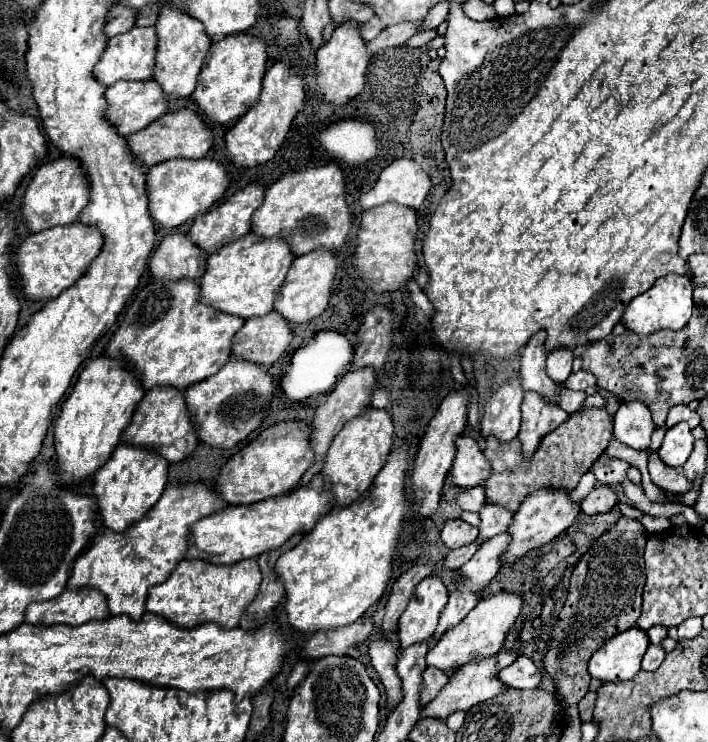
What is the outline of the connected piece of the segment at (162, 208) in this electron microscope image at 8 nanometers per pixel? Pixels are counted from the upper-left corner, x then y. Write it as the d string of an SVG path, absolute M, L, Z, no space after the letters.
M174 158L148 168L146 188L150 198L150 214L164 228L176 228L186 220L192 220L200 214L206 214L226 192L230 184L230 172L226 164L214 158Z

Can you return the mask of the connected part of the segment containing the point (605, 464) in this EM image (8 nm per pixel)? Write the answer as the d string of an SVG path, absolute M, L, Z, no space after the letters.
M602 454L600 460L596 460L590 470L594 472L594 476L598 478L600 484L618 486L618 484L622 484L622 480L626 480L626 470L628 468L630 468L630 464L626 464L624 460L610 458L610 456Z

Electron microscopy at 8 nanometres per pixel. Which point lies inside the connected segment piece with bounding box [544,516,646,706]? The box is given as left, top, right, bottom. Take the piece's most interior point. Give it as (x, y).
(605, 596)

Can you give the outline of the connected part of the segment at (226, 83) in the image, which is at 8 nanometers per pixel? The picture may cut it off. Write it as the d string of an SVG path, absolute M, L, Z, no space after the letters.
M232 34L220 42L214 42L206 64L198 76L198 86L192 92L192 100L198 104L200 114L216 124L230 124L232 120L244 116L250 110L262 92L262 78L266 72L268 52L266 42L250 34Z

